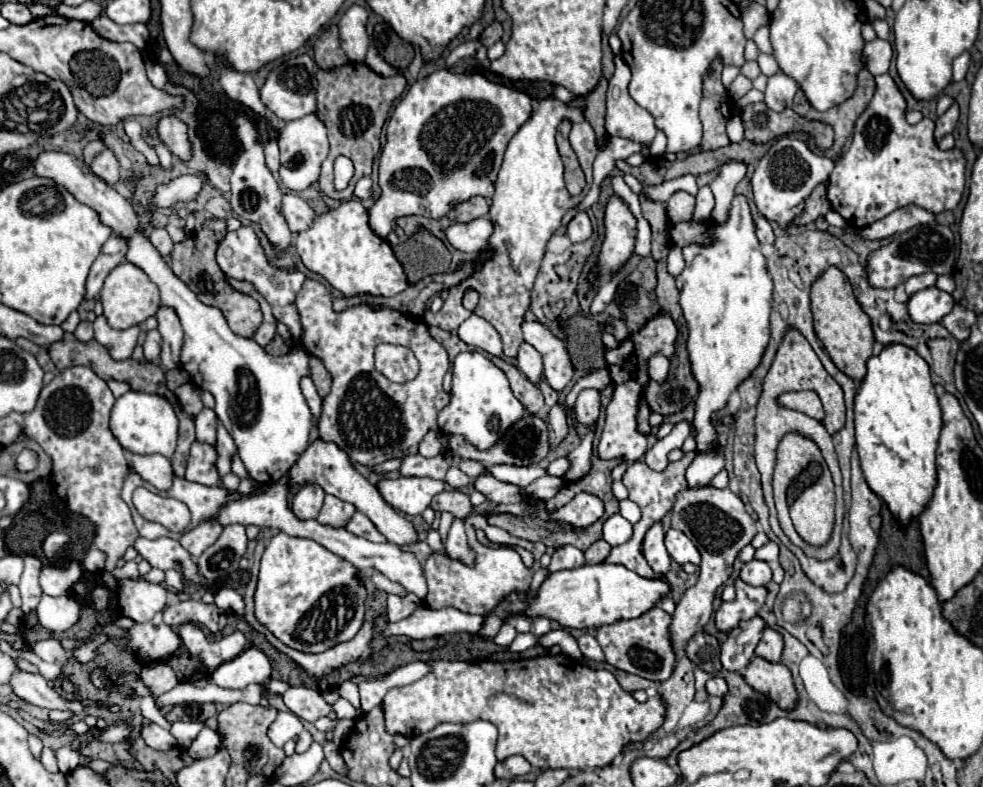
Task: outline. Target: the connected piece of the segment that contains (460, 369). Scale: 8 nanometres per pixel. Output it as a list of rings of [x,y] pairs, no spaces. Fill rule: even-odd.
[[[478,351],[460,353],[454,359],[454,381],[452,381],[452,399],[440,411],[438,425],[446,435],[464,435],[474,447],[486,449],[490,443],[496,443],[502,431],[506,431],[512,423],[522,419],[524,407],[514,397],[510,383],[502,369],[498,369],[488,357]]]

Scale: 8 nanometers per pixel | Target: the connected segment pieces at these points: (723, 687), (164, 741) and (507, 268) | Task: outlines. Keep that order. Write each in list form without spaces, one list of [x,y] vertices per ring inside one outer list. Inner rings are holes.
[[[712,677],[708,683],[706,683],[706,691],[710,693],[710,695],[718,695],[718,697],[724,697],[726,693],[728,693],[728,685],[726,685],[726,681],[722,679],[722,677]]]
[[[148,719],[142,721],[142,731],[140,731],[140,735],[142,735],[142,739],[144,739],[152,749],[162,749],[162,751],[166,751],[166,749],[178,745],[170,731],[166,731],[166,729],[158,727],[158,725],[150,725]]]
[[[556,97],[538,101],[538,107],[532,111],[530,119],[510,139],[502,169],[496,179],[496,193],[492,197],[492,207],[490,207],[490,219],[494,223],[490,247],[494,249],[494,259],[486,261],[482,271],[476,271],[470,279],[466,279],[466,283],[452,287],[448,299],[444,301],[438,313],[432,313],[430,309],[426,309],[424,321],[444,331],[456,331],[460,323],[470,315],[470,311],[464,309],[462,305],[462,293],[466,293],[468,289],[474,289],[480,295],[480,301],[474,313],[484,317],[500,333],[502,345],[504,345],[502,355],[516,357],[516,351],[520,343],[524,341],[520,323],[530,305],[530,287],[540,267],[542,255],[546,251],[546,243],[552,237],[552,233],[560,227],[562,215],[570,207],[580,203],[584,195],[588,193],[590,183],[592,183],[592,163],[596,155],[598,155],[596,137],[594,137],[592,127],[584,121],[584,107],[564,103]],[[562,119],[570,119],[574,123],[570,131],[570,143],[586,173],[586,187],[578,197],[572,197],[564,185],[564,163],[562,163],[562,157],[556,147],[556,139],[554,139],[556,127],[560,125]]]

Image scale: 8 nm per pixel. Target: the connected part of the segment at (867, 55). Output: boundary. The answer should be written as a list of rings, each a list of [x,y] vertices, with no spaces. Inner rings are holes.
[[[876,38],[868,43],[862,51],[862,62],[872,75],[888,73],[893,57],[893,49],[887,40]]]

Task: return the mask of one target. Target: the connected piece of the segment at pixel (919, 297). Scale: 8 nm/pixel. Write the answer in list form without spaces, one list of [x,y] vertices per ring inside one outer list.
[[[928,287],[914,293],[908,301],[908,313],[916,323],[940,323],[944,315],[952,311],[956,301],[950,293],[940,291],[938,287]]]

